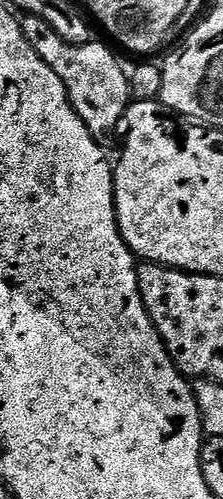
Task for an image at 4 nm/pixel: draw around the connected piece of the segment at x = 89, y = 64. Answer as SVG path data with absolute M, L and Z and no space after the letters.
M25 16L21 20L21 29L35 54L39 54L39 58L43 58L55 74L59 74L69 100L79 118L83 118L87 130L91 130L99 141L104 141L105 136L114 135L131 103L130 73L117 61L116 54L107 45L96 42L69 44L38 16Z

